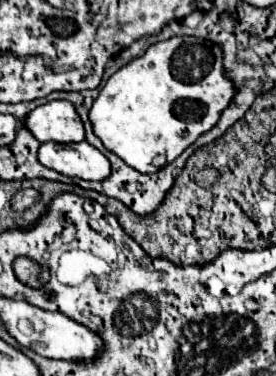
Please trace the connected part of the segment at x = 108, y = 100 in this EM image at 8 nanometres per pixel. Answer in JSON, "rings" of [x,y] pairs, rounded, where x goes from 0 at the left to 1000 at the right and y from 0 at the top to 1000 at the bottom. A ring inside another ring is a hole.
{"rings":[[[627,96],[612,106],[547,117],[518,149],[431,181],[359,245],[322,293],[322,314],[344,356],[366,367],[388,399],[417,404],[496,457],[554,463],[562,452],[620,436],[728,356],[757,351],[793,324],[808,293],[837,282],[851,255],[859,234],[815,197],[808,133],[793,117],[714,96]]]}

